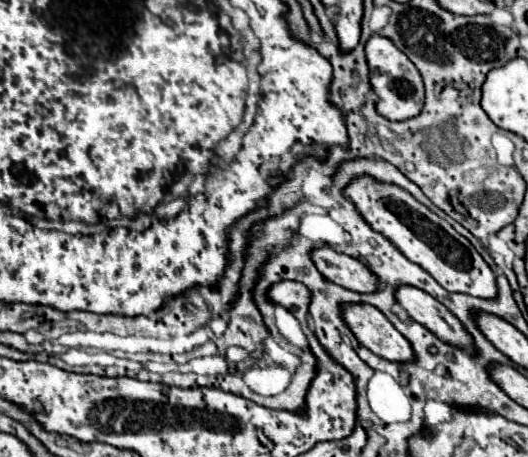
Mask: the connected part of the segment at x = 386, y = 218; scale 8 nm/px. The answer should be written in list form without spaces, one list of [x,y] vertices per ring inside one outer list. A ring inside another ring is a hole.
[[[359,177],[345,187],[345,195],[355,203],[365,221],[385,235],[409,261],[423,267],[439,285],[451,293],[469,293],[479,299],[497,297],[497,281],[489,265],[477,249],[459,235],[445,219],[429,211],[423,203],[411,197],[397,185],[379,183],[371,177]]]

